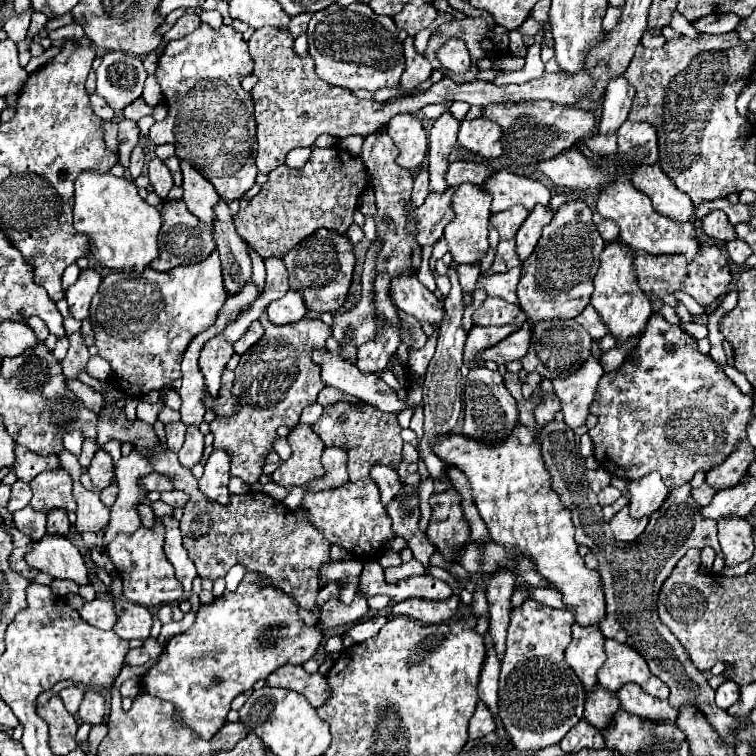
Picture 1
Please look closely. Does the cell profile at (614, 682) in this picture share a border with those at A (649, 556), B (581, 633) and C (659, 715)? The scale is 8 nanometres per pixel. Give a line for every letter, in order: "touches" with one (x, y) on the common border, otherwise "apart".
A: touches (633, 649)
B: touches (603, 662)
C: touches (628, 683)

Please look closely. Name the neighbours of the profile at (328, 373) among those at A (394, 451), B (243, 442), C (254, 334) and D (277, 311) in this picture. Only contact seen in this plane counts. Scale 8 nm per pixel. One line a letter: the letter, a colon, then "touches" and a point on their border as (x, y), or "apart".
A: touches (379, 409)
B: touches (318, 364)
C: apart
D: apart

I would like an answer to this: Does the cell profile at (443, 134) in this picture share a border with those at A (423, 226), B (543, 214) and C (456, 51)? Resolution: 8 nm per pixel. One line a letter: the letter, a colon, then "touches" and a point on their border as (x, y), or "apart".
A: touches (439, 193)
B: apart
C: apart

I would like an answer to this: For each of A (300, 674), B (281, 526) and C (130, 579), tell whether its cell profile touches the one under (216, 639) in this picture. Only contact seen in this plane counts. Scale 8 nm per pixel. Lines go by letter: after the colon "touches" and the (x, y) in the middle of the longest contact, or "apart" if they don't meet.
A: touches (282, 665)
B: touches (281, 591)
C: apart

